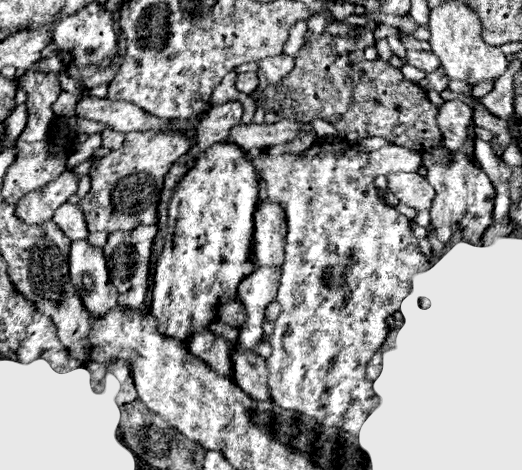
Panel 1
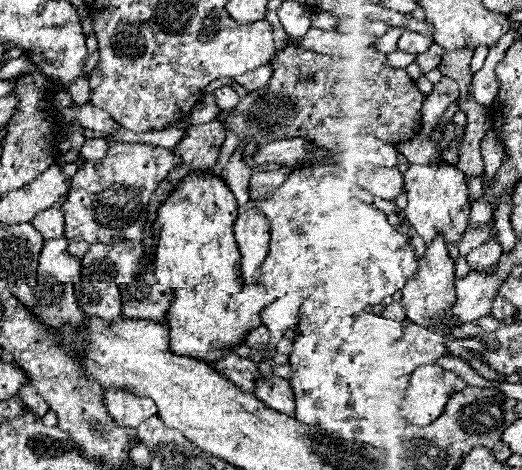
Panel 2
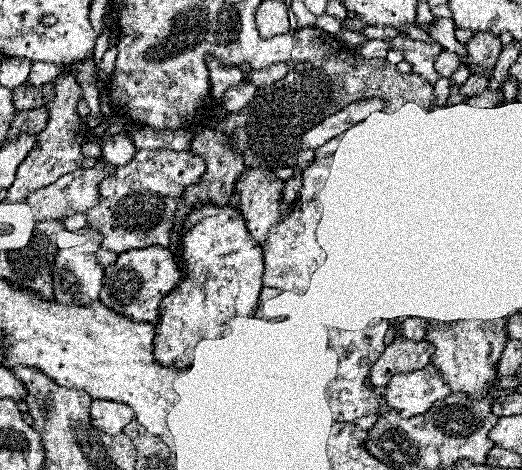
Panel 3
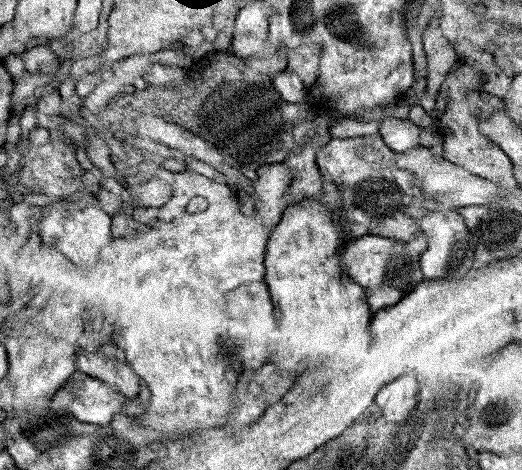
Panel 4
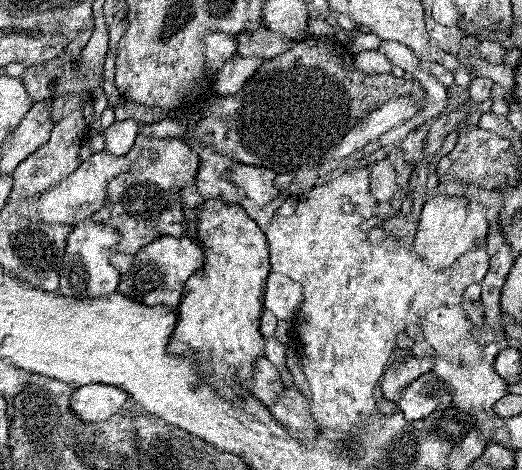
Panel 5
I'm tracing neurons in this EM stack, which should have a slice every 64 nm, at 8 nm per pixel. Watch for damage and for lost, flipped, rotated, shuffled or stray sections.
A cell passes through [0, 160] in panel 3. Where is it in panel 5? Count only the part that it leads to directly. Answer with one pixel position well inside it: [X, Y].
[34, 130]

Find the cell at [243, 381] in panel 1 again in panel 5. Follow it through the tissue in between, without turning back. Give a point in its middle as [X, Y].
[295, 416]

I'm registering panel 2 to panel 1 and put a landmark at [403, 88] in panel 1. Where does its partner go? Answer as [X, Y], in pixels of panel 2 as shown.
[390, 73]

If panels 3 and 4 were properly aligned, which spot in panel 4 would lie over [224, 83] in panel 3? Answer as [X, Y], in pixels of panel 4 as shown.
[303, 74]

